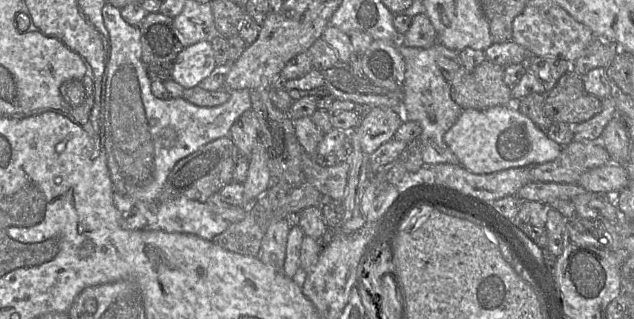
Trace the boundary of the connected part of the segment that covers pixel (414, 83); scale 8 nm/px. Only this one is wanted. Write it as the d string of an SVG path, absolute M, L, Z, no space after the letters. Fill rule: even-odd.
M403 35L398 36L394 44L405 61L402 112L406 120L418 122L422 128L420 139L424 164L446 163L459 165L459 159L446 145L443 137L455 124L462 113L462 109L452 99L451 86L436 63L438 56L458 60L459 52L451 50L441 43L436 43L428 49L409 47L403 44Z

